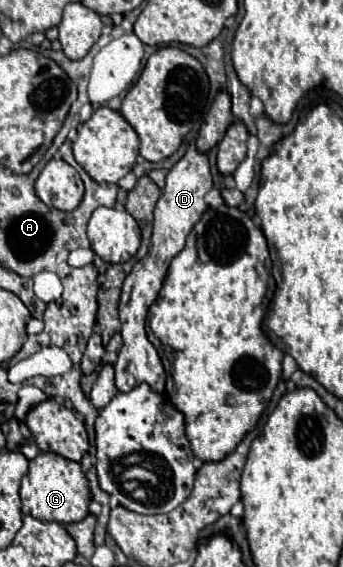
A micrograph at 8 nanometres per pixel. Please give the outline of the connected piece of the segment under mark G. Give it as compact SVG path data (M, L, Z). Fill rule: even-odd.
M39 453L29 461L29 473L21 481L23 513L41 521L77 523L89 515L89 481L77 461L69 461L57 453Z

